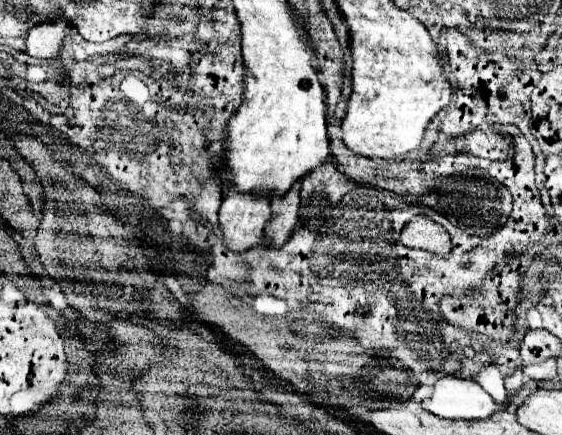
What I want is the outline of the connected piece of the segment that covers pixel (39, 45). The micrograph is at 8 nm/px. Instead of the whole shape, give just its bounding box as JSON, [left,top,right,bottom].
[26,20,68,60]

